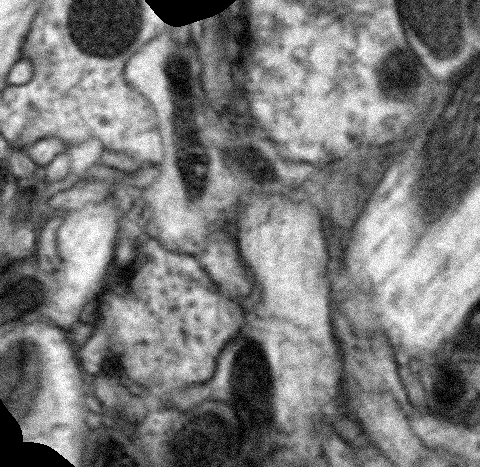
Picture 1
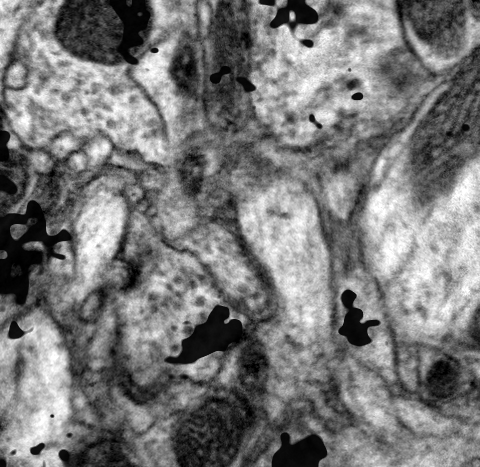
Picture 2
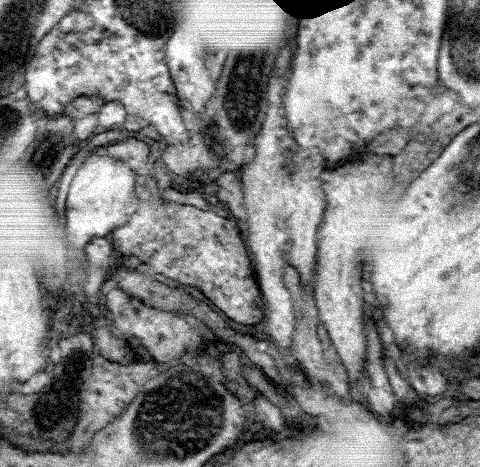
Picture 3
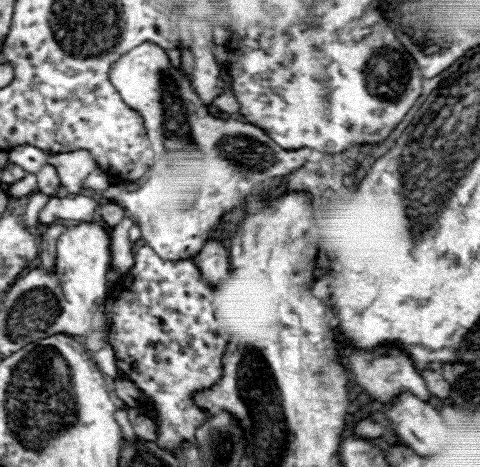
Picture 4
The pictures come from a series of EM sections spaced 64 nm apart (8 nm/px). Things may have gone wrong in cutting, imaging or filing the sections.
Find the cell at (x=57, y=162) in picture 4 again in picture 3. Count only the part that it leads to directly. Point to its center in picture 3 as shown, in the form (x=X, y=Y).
(x=112, y=114)

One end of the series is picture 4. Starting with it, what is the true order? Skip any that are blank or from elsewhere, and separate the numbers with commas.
4, 1, 2, 3

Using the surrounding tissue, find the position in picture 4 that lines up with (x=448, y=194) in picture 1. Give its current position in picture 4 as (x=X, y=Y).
(x=436, y=184)

